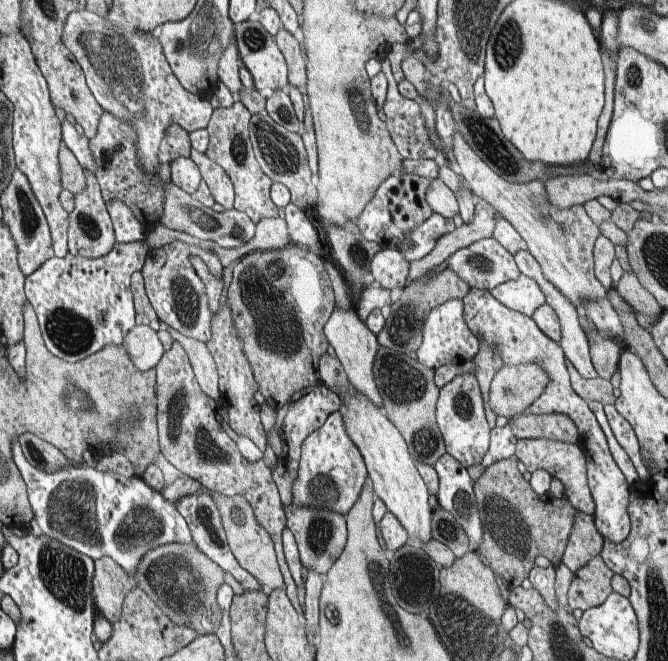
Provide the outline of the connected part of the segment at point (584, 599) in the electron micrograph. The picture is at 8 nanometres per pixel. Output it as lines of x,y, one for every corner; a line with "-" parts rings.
596,555
594,558
591,558
588,564
585,564
575,573
577,576
574,577
573,586
569,592
571,607
580,608
583,611
592,609
593,607
600,606
612,594
612,578
614,578
615,574
601,555

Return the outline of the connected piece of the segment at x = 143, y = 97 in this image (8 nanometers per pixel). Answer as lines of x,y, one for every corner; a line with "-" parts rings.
79,10
78,12
73,12
70,14
68,18
66,18
66,26
64,29
64,34
62,34
62,40
64,40
64,46
74,54
76,60
78,60
78,64
80,64
85,78
88,80
87,84
94,95
94,98
98,101
98,104
103,108
104,111
110,112
110,114
114,114
116,118
120,118
120,120
124,120
124,122
128,122
128,124
132,124
134,126
134,130
136,130
136,146
138,151
138,164
142,166
142,170
146,172
146,174
150,174
150,176
158,176
158,172
160,172
161,159
158,158
158,154
161,153
162,140
166,138
166,134
169,133
170,126
173,124
179,124
181,127
185,129
206,129
209,125
209,122
213,118
214,108
210,103
209,99
204,99
201,96
195,95
193,92
186,90
185,87
181,85
180,79
177,75
174,74
173,68
170,66
168,59
165,56
165,52
162,48
162,44
157,37
152,34
152,31
144,32
138,31
134,29
128,29
127,27
122,26
122,28
116,28
107,17
102,17
97,13
87,11
87,10

